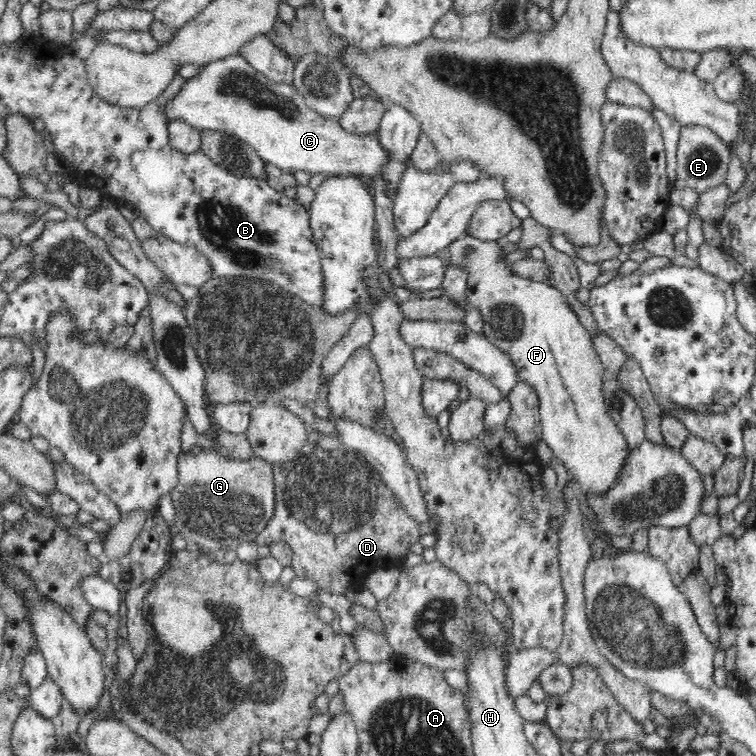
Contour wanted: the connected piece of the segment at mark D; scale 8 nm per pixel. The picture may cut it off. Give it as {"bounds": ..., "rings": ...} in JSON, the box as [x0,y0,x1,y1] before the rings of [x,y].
{"bounds":[252,430,421,596],"rings":[[[308,430],[308,438],[305,442],[305,446],[296,454],[296,458],[292,458],[292,461],[278,463],[273,466],[273,484],[275,500],[274,514],[272,518],[266,522],[264,530],[258,532],[252,539],[254,539],[258,545],[269,545],[271,542],[276,542],[276,540],[286,542],[292,549],[291,566],[293,567],[295,576],[314,580],[321,589],[321,593],[335,593],[345,596],[348,588],[354,588],[360,585],[363,576],[368,572],[402,563],[410,552],[410,546],[412,546],[414,542],[418,542],[418,538],[421,536],[418,529],[419,525],[407,513],[400,499],[392,491],[386,489],[386,483],[381,478],[378,470],[376,470],[374,466],[371,466],[360,452],[348,449],[345,444],[341,442],[340,438],[336,438],[335,436],[322,434],[316,430]]]}

